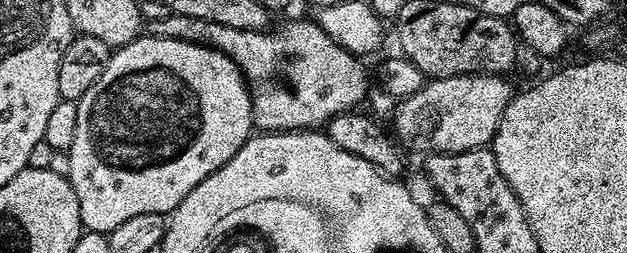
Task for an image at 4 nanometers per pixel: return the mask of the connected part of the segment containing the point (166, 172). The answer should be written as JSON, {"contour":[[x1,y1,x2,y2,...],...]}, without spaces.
{"contour":[[151,34,137,36,136,39,113,51,112,57,106,62,106,70,102,70,98,82,94,82,94,86,90,86,90,90,86,90,86,94,78,102,78,131,74,134,74,146,68,149,67,153,70,158,68,181,72,184,74,194,78,194,81,225,89,232,107,234,122,226,122,222,138,214,164,216,173,212,178,202,182,202,182,198,186,198,186,194,190,194,190,190,194,190,194,186,198,186,202,178,206,178,211,172,230,162,230,158,238,154,240,147,246,143,249,136,253,135,253,132,252,103,248,85,244,82,240,67,229,56,222,54,217,48,197,44,195,40,179,40]]}

